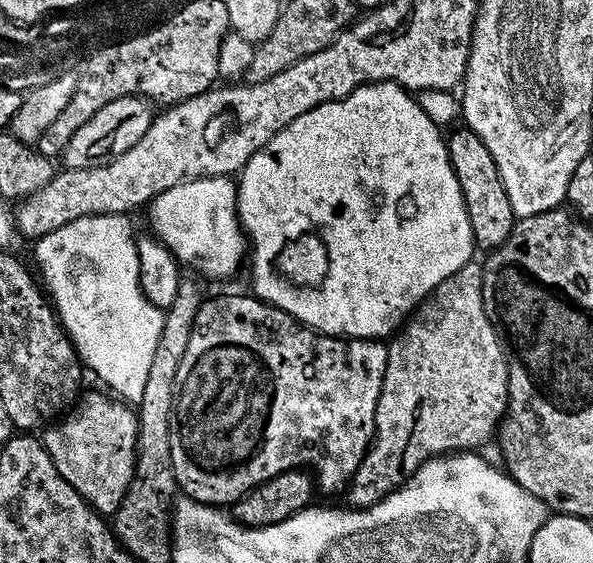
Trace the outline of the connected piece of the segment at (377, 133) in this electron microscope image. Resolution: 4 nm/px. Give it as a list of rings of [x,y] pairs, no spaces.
[[[391,80],[363,84],[342,100],[333,100],[308,110],[308,114],[300,114],[300,118],[284,126],[284,130],[277,132],[259,152],[252,154],[250,161],[242,167],[236,183],[238,221],[248,241],[248,268],[250,264],[253,295],[273,308],[292,314],[298,323],[305,324],[315,332],[324,332],[327,336],[376,340],[397,333],[407,317],[430,295],[431,290],[440,286],[444,278],[456,274],[456,270],[471,263],[473,256],[470,255],[476,252],[468,210],[464,206],[460,182],[456,182],[456,174],[452,170],[443,129],[424,114],[407,89],[393,84]]]

